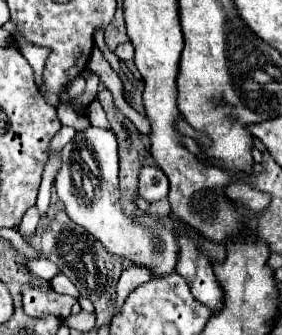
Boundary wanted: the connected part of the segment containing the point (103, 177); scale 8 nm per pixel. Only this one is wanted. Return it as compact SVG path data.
M89 127L87 131L77 133L63 147L63 167L55 179L57 195L65 205L67 215L73 223L89 231L105 251L129 259L139 267L145 267L153 277L167 277L175 273L179 261L177 237L167 229L155 215L143 215L143 225L123 213L119 201L119 157L117 157L117 139L113 131Z

